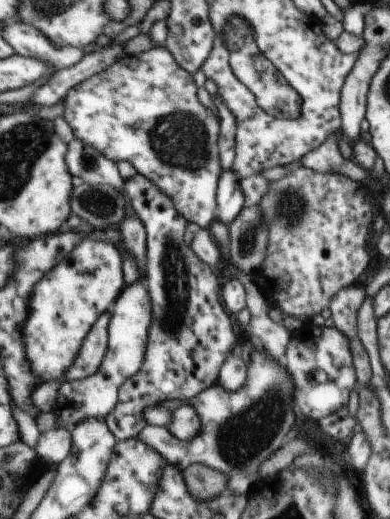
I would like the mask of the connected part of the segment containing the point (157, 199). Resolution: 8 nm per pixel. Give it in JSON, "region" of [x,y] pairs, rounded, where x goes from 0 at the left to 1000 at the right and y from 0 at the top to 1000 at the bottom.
{"region":[[[344,335],[321,347],[323,383],[341,399],[349,416],[359,420],[369,447],[374,447],[374,539],[372,547],[385,570],[385,632],[379,632],[379,659],[359,713],[331,732],[323,732],[305,755],[305,775],[269,805],[269,813],[300,850],[346,844],[377,821],[369,809],[369,788],[377,782],[403,782],[421,771],[477,771],[508,763],[513,755],[559,738],[559,717],[569,709],[574,690],[585,686],[590,671],[605,663],[605,647],[585,605],[574,601],[559,559],[559,524],[533,509],[518,505],[487,478],[487,455],[477,447],[482,424],[472,424],[441,385],[426,382],[410,362],[390,358],[379,343]]]}

